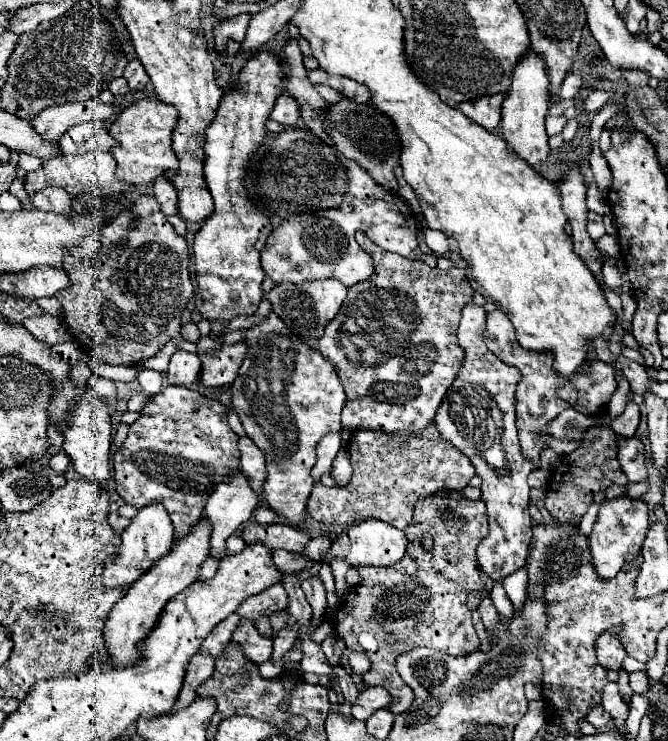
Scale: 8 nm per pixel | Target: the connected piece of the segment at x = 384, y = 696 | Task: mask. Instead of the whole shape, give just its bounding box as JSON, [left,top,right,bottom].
[351,687,391,721]

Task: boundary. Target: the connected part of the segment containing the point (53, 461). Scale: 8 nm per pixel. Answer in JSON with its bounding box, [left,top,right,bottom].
[49,451,69,473]

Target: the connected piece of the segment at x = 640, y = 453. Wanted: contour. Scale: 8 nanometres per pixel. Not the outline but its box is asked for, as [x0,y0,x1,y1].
[617,437,647,483]

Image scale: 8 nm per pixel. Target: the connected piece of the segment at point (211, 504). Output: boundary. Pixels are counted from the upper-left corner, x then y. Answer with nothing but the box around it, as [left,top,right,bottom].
[203,473,259,559]

